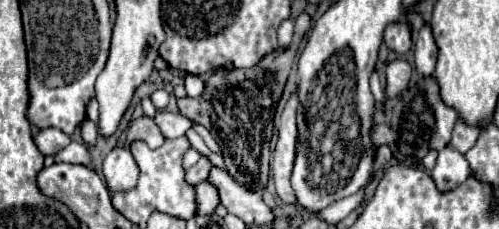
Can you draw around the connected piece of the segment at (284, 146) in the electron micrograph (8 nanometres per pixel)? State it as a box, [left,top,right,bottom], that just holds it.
[272,95,298,203]

